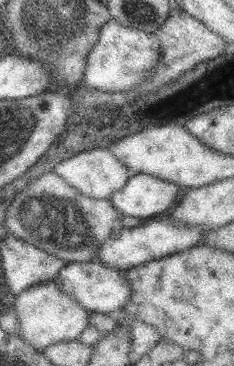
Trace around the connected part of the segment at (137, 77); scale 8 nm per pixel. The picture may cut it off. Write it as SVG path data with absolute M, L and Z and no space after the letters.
M114 19L107 20L88 51L81 83L105 93L129 91L147 81L160 58L160 43L152 32L127 27Z

